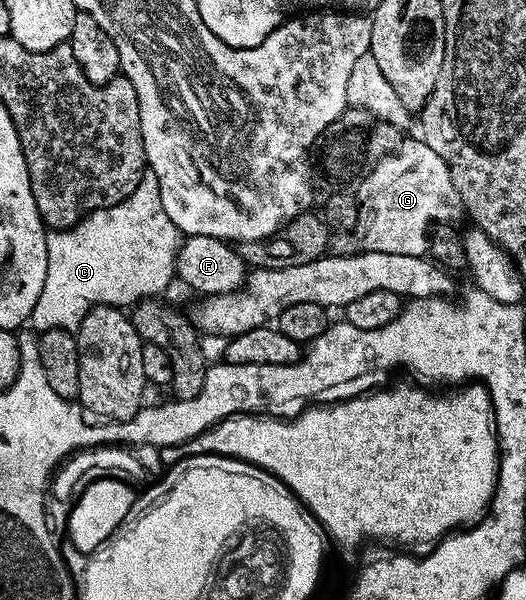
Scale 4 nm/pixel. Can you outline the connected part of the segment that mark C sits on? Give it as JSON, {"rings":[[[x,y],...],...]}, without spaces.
{"rings":[[[145,171],[134,194],[109,208],[99,208],[72,228],[47,233],[48,265],[42,294],[30,317],[31,331],[79,329],[90,309],[98,304],[132,306],[137,300],[156,298],[176,276],[176,253],[182,233],[162,210],[158,178]]]}

